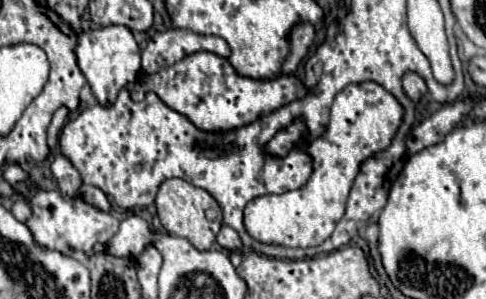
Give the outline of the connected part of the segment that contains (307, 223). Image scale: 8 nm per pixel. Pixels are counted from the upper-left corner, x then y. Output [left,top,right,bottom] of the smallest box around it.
[245,82,401,248]

